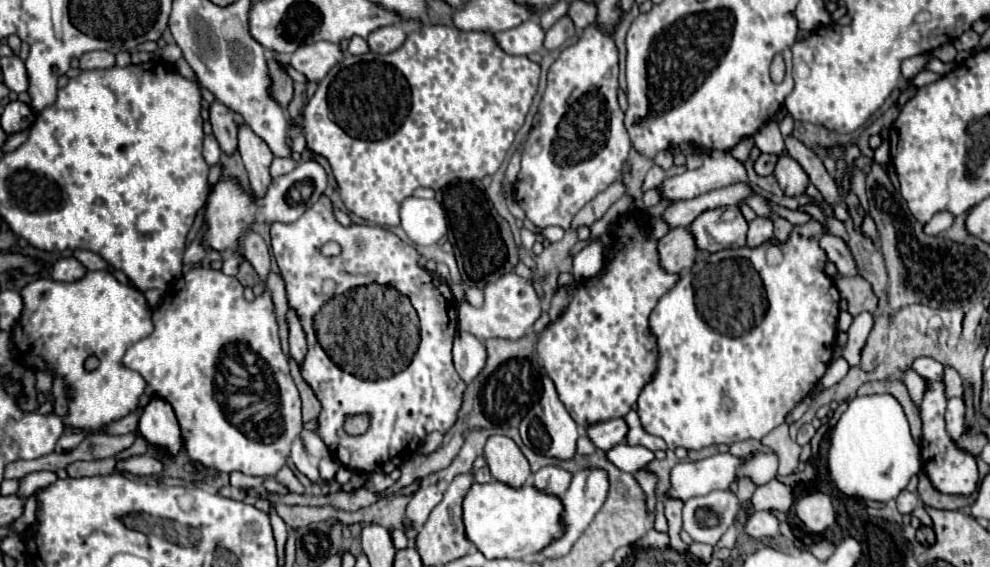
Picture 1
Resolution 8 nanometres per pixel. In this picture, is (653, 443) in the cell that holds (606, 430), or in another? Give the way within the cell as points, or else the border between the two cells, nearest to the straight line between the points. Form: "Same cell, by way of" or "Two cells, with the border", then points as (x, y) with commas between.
Two cells, with the border (624, 418), (625, 423), (628, 427), (625, 442)

